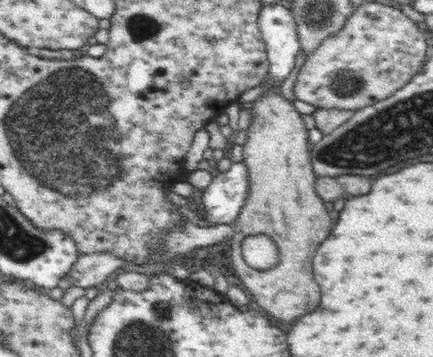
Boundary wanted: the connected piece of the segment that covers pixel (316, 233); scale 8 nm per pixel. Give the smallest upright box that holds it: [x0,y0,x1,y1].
[228,89,334,325]

